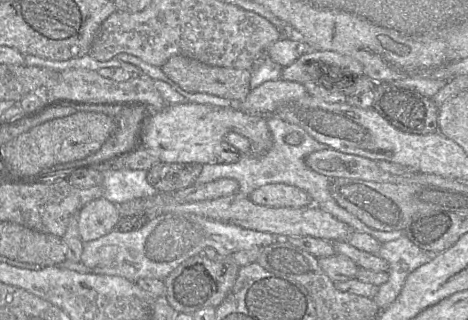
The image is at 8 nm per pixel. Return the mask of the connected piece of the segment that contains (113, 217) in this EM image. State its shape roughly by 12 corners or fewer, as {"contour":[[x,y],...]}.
{"contour":[[100,197],[79,211],[83,242],[116,228],[120,208]]}

